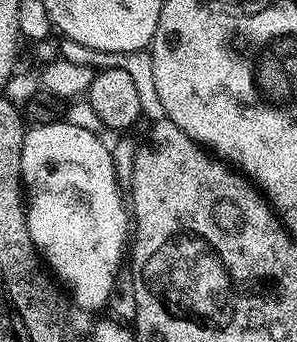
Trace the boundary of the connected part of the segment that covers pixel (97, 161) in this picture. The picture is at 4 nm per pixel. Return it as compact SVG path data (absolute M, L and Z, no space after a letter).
M64 122L38 124L26 131L21 147L21 182L27 197L25 217L31 242L48 271L67 289L73 303L90 314L108 305L113 285L117 283L121 250L124 246L126 249L131 232L131 216L126 201L125 204L121 201L123 194L115 182L115 168L111 166L111 148L101 138L96 132Z

